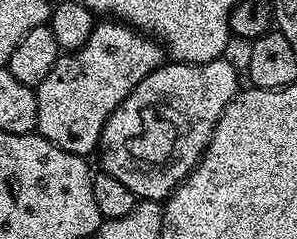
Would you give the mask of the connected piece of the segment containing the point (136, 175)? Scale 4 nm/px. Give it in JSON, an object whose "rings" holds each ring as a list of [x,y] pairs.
{"rings":[[[229,59],[198,65],[161,64],[137,84],[131,95],[127,95],[127,99],[123,99],[119,107],[115,107],[115,111],[111,111],[111,119],[107,119],[101,132],[100,168],[107,175],[115,175],[115,179],[124,183],[138,199],[164,202],[179,182],[201,162],[207,143],[215,131],[215,123],[219,123],[219,115],[223,115],[227,103],[231,103],[238,92],[237,69]]]}

